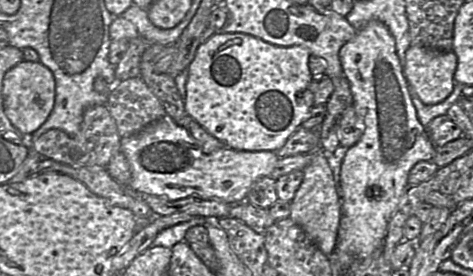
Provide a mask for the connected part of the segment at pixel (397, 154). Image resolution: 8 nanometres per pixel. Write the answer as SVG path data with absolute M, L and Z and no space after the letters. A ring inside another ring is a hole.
M378 20L369 21L352 40L340 48L339 58L343 75L350 85L353 106L362 125L362 136L355 145L345 151L340 166L341 218L336 249L363 259L383 245L389 221L409 187L410 170L419 161L430 161L435 154L436 146L417 118L410 96L410 86L396 52L395 39L384 23Z

